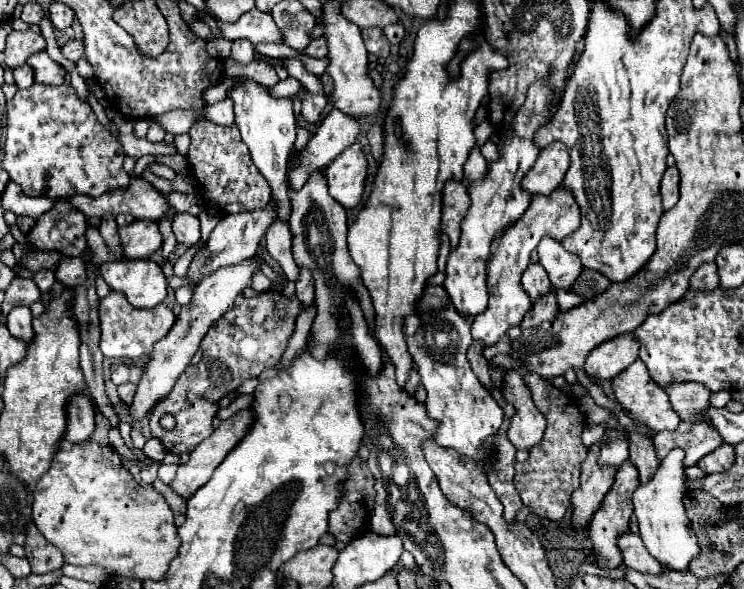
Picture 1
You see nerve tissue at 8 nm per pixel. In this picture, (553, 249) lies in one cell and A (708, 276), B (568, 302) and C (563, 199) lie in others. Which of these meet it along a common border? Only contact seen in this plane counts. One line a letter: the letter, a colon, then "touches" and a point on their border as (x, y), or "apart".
A: apart
B: touches (563, 289)
C: touches (549, 237)

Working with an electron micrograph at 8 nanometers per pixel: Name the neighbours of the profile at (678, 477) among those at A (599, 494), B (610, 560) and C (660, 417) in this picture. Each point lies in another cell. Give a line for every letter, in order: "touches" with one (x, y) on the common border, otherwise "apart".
A: apart
B: touches (632, 500)
C: apart

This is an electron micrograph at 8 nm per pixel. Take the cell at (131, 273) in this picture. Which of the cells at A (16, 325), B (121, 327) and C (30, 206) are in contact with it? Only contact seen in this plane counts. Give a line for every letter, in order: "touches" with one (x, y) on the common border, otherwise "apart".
A: apart
B: touches (132, 303)
C: apart

